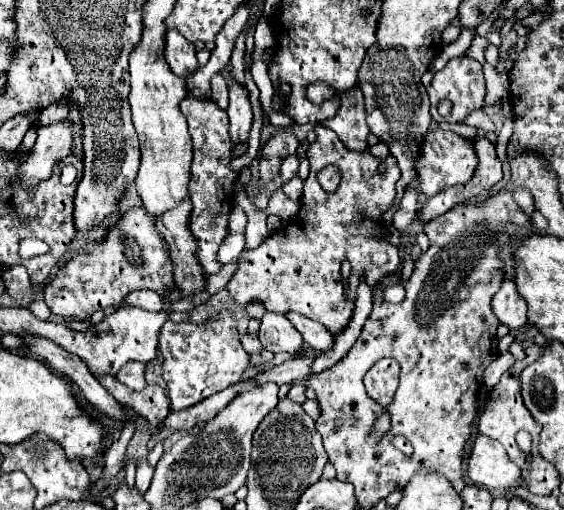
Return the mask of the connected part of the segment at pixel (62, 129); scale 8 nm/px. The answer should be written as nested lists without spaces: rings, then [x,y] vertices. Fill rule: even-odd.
[[[69,120],[39,128],[37,142],[17,172],[21,186],[25,190],[35,190],[39,182],[51,178],[53,168],[69,154],[71,154]]]

